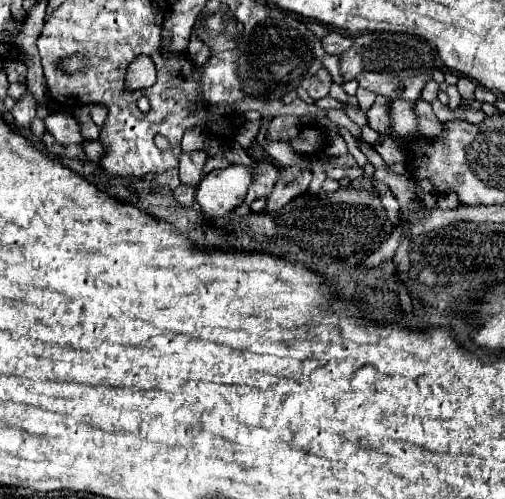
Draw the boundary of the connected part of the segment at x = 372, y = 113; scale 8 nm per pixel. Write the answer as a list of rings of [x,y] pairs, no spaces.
[[[378,96],[376,102],[372,104],[372,108],[366,114],[368,114],[370,126],[374,130],[378,130],[380,134],[384,134],[390,128],[390,120],[388,120],[388,98],[386,96]]]

